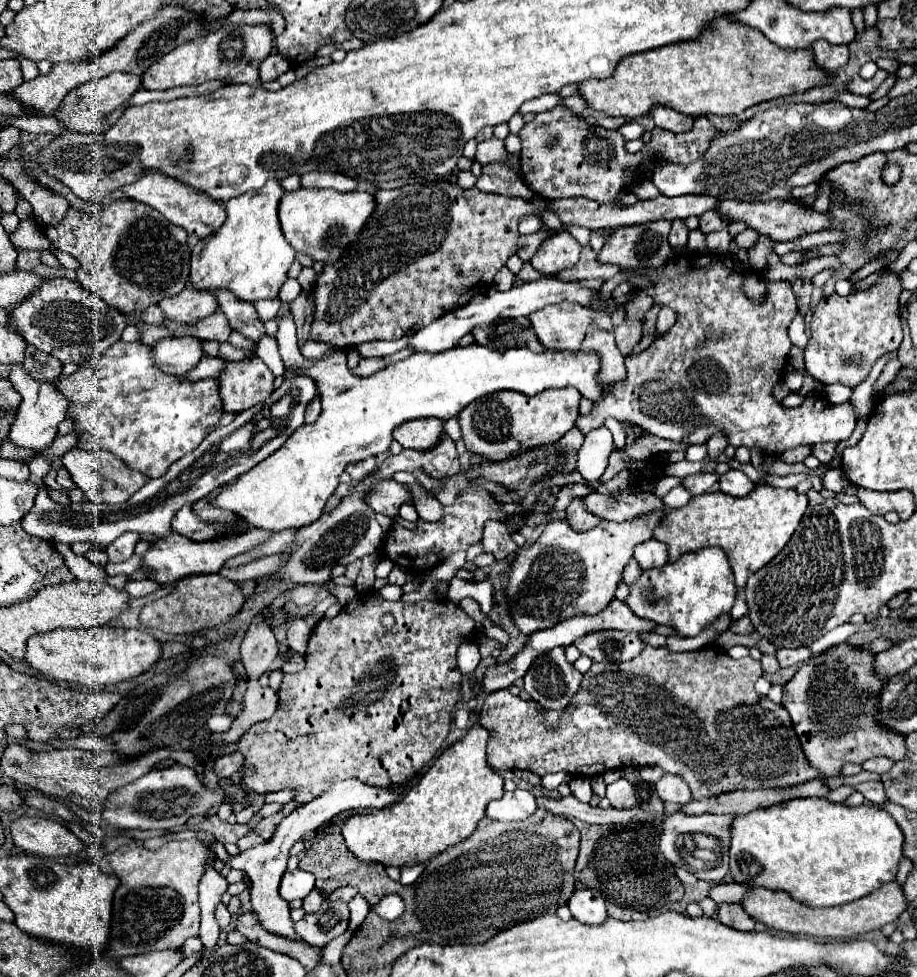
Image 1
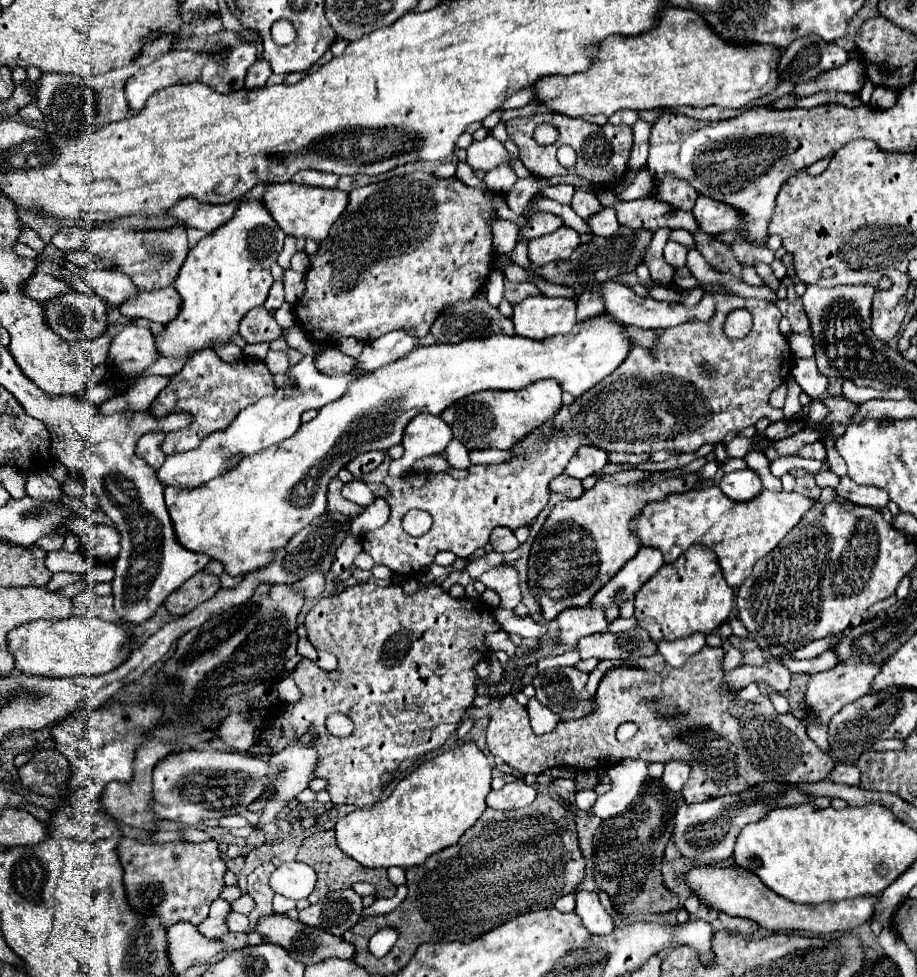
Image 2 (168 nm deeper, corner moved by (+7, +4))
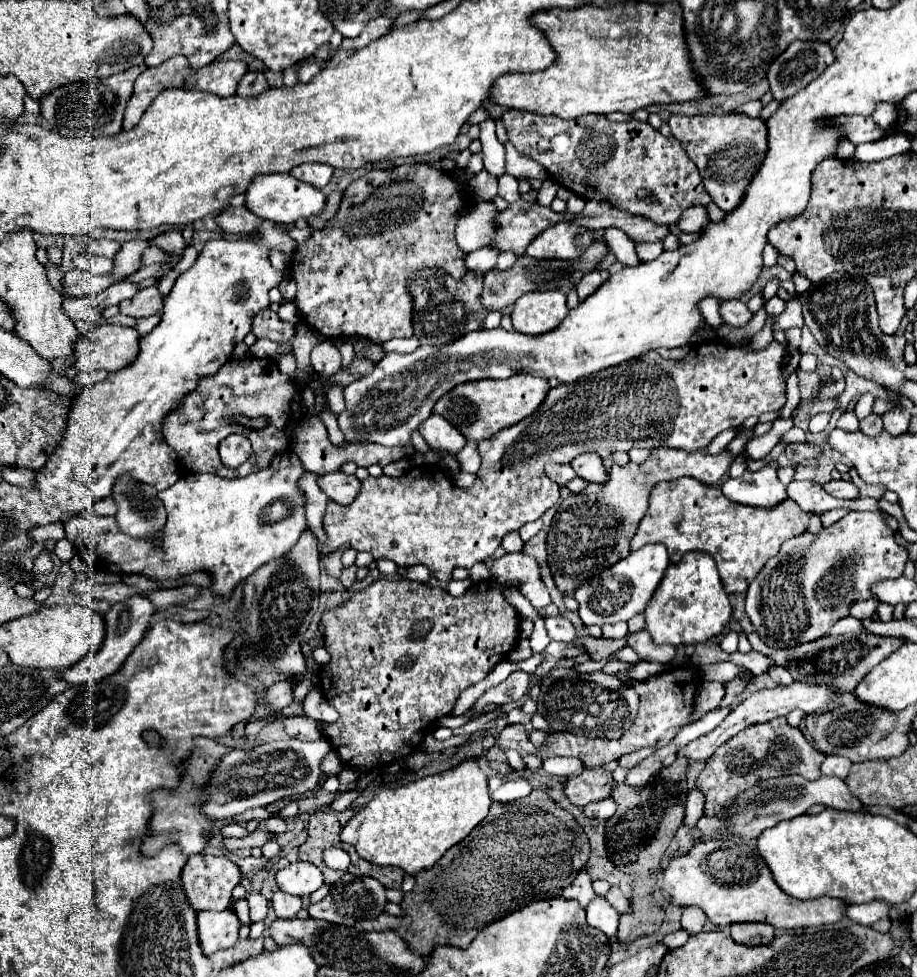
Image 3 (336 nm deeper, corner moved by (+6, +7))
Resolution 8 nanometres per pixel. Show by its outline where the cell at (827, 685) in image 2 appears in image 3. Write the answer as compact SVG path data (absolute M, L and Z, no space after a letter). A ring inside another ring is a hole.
M792 683L788 687L774 687L774 689L762 689L762 691L756 691L752 693L750 697L746 697L742 703L738 703L732 713L710 733L694 739L692 743L688 743L684 749L678 751L678 757L686 757L688 763L696 763L696 761L706 761L714 749L718 745L722 745L724 741L728 741L730 737L734 737L738 731L750 727L750 725L756 725L756 723L764 723L764 721L770 721L770 719L776 719L776 717L784 717L788 715L792 709L802 709L804 713L816 713L818 709L822 709L824 705L828 705L832 699L836 699L838 693L834 687L830 685L810 685L810 683Z

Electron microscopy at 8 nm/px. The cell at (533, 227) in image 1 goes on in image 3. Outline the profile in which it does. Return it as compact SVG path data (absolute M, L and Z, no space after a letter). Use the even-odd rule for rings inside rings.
M502 175L500 179L500 197L506 199L508 203L514 203L520 199L520 191L518 191L518 179L512 175Z

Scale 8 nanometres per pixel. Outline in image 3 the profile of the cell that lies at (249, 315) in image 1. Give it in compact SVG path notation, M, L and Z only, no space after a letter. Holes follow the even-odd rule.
M264 309L254 317L252 333L256 339L272 339L272 341L292 341L294 337L294 325L282 321L274 311Z

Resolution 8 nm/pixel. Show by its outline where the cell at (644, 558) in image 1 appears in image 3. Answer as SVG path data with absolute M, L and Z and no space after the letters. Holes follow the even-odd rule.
M646 545L638 551L632 551L626 559L618 561L610 569L586 581L582 589L574 593L574 599L580 603L578 615L582 623L584 625L604 625L604 623L628 621L636 613L642 613L668 565L670 565L670 559L668 559L664 545Z

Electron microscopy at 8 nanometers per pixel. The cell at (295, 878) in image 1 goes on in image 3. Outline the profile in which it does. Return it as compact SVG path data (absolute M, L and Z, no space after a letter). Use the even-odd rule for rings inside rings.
M296 861L296 863L288 863L286 867L276 871L276 883L278 883L280 891L284 891L284 893L308 897L310 893L314 893L316 889L322 887L324 877L316 865L306 863L306 861Z

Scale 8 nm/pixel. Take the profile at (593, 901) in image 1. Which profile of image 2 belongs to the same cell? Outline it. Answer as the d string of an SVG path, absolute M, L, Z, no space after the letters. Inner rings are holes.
M577 892L577 906L575 912L583 918L583 926L591 932L591 934L599 934L599 936L607 936L609 932L613 932L613 920L607 914L607 910L601 906L597 892Z

